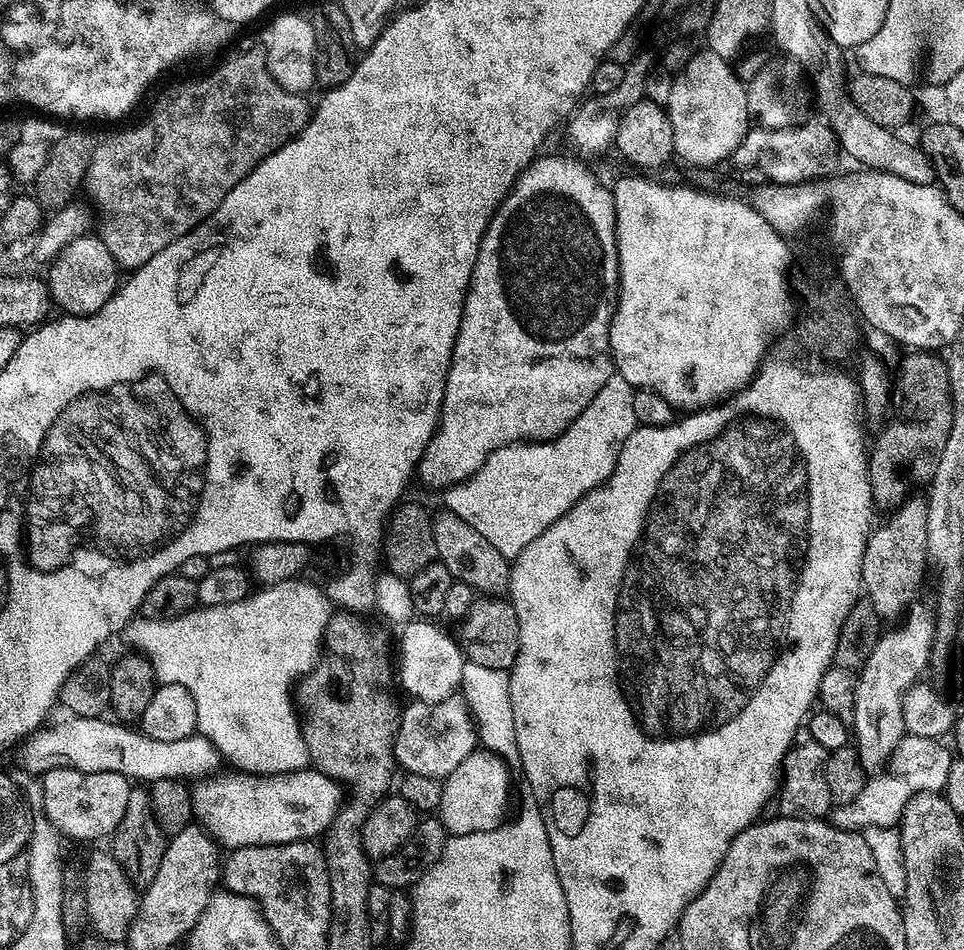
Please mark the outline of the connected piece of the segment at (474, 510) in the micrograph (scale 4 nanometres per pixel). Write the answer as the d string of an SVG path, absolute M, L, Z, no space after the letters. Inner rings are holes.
M614 374L606 386L598 390L590 406L586 406L578 418L574 418L551 440L507 444L491 452L484 465L469 480L443 493L444 504L448 507L445 509L451 515L462 518L466 526L474 526L474 530L478 530L478 534L482 534L482 538L486 538L486 542L498 550L498 554L509 558L520 556L522 550L534 542L534 538L538 538L552 524L567 515L588 492L608 483L626 438L630 438L638 426L634 418L635 393L636 389L630 382L626 382L626 378Z

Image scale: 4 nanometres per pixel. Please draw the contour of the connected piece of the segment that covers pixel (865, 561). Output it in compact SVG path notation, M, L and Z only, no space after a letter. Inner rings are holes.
M923 495L912 496L905 504L902 503L897 503L891 509L893 512L889 514L888 520L881 524L879 521L868 533L862 554L862 592L881 618L899 617L909 607L907 604L915 596L924 578L924 563L928 564L930 560L926 538L927 499Z

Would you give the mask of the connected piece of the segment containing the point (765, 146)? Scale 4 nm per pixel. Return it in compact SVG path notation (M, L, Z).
M801 122L784 128L751 127L731 157L737 169L761 168L773 184L794 185L829 177L835 173L830 150L837 147L833 127L822 122Z

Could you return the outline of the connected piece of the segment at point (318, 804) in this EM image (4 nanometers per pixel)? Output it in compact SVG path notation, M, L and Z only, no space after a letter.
M312 766L298 772L284 772L280 776L236 775L221 775L192 788L195 819L207 826L215 839L228 850L295 840L315 841L327 833L346 800L340 789L343 787Z

